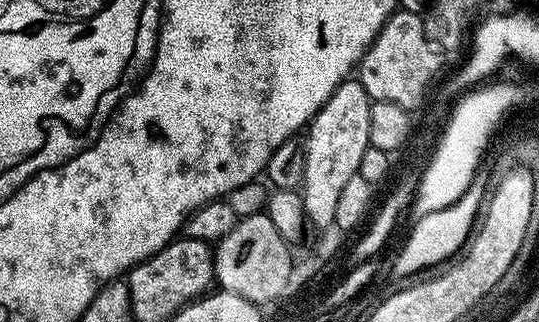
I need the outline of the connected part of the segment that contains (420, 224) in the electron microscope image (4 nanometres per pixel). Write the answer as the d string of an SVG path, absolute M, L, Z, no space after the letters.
M478 170L474 174L470 186L462 194L462 198L458 198L458 202L454 202L442 210L434 210L434 214L419 217L415 221L416 225L413 226L412 233L408 236L408 241L401 246L400 253L396 256L397 274L412 276L415 272L422 271L423 268L432 268L435 264L443 265L445 262L451 261L469 243L489 195L488 176L484 170Z

